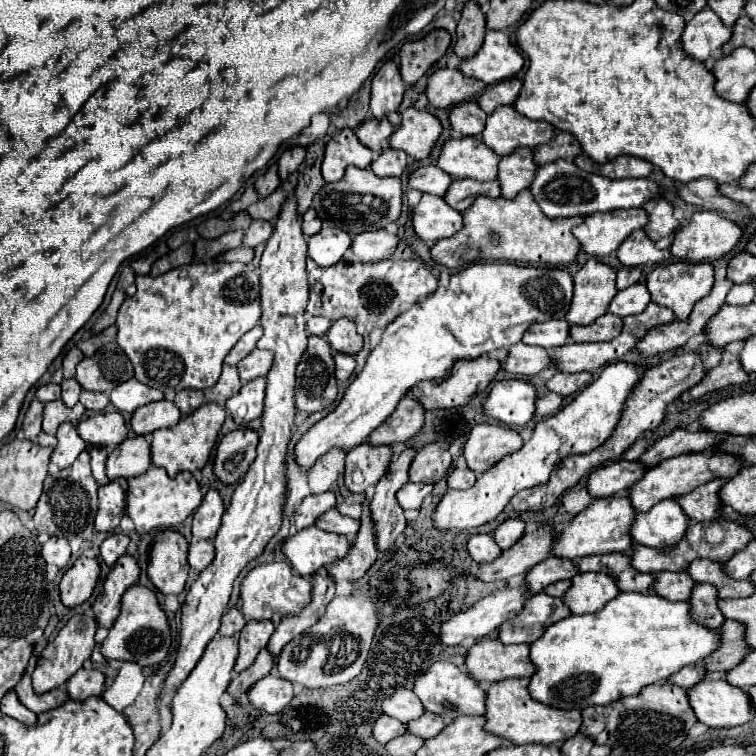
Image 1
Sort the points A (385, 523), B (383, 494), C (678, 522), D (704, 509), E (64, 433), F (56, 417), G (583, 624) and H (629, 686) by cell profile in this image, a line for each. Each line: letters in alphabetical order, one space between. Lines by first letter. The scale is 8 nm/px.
A B
C
D
E
F
G H

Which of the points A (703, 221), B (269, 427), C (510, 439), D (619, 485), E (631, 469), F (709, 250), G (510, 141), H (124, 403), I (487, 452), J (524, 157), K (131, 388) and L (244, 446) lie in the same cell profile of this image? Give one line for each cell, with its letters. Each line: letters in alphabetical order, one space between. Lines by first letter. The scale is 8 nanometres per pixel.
A F
B
C I
D E
G
H K
J
L

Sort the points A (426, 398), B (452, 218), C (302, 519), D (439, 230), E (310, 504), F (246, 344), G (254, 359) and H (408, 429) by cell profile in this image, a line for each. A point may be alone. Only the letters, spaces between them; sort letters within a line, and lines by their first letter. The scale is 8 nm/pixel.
A
B D
C E
F
G
H

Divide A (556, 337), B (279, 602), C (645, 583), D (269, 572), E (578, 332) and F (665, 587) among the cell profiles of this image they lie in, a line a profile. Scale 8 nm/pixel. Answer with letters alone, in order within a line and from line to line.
A
B D
C
E
F

